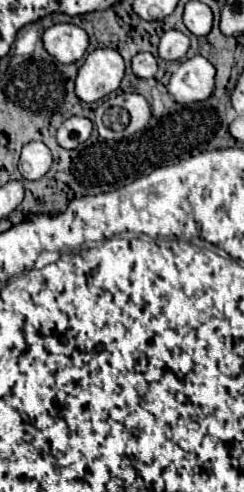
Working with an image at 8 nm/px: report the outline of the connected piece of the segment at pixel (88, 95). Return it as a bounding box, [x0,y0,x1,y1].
[75,49,123,101]

